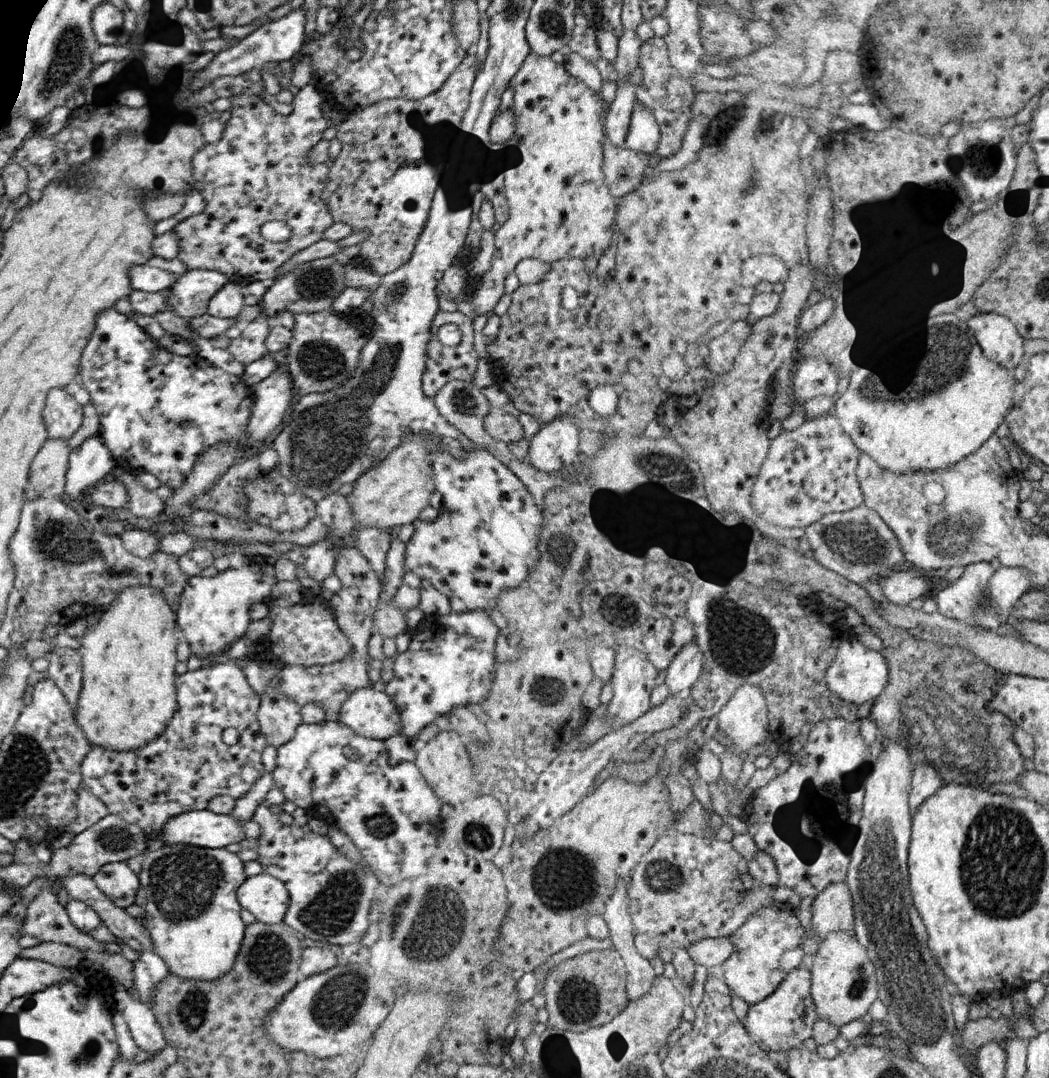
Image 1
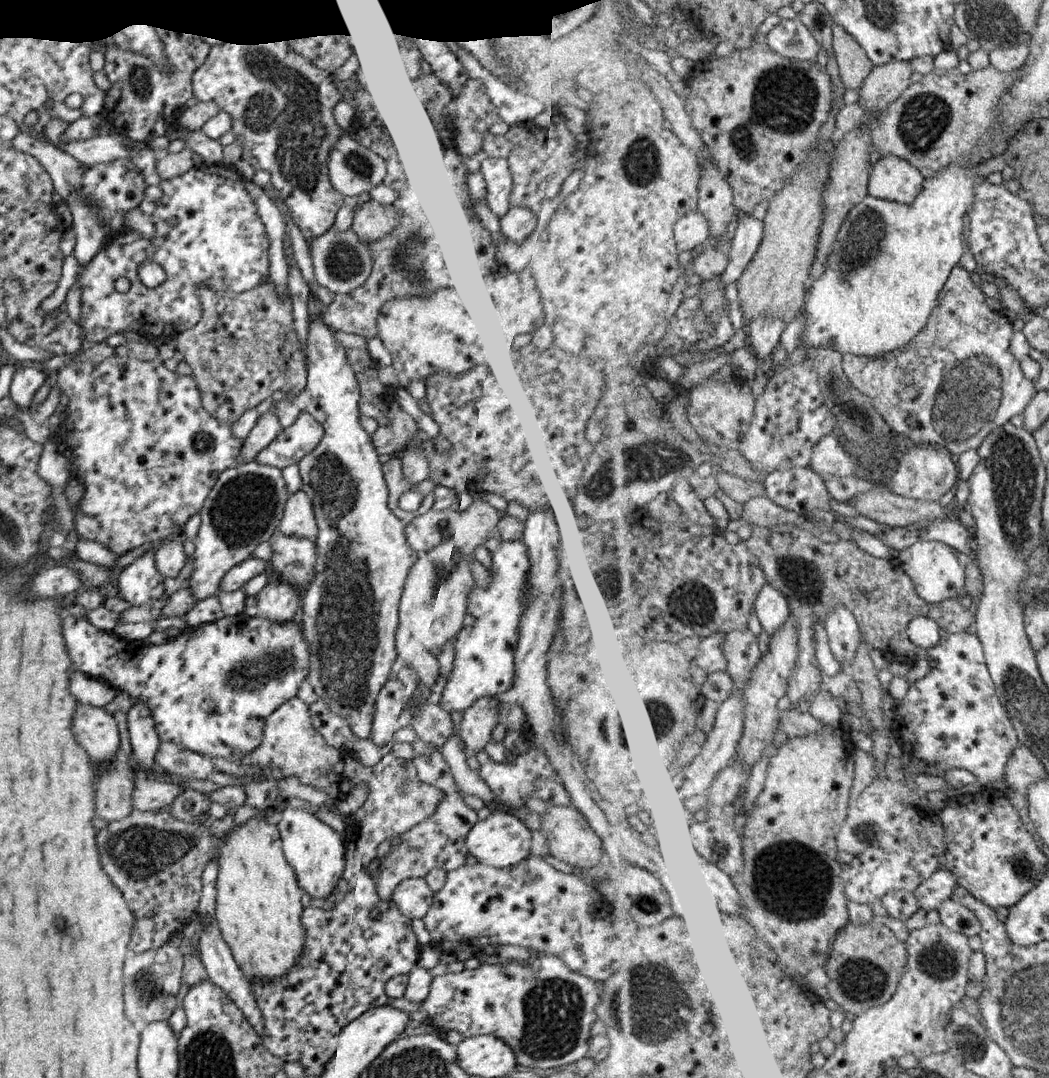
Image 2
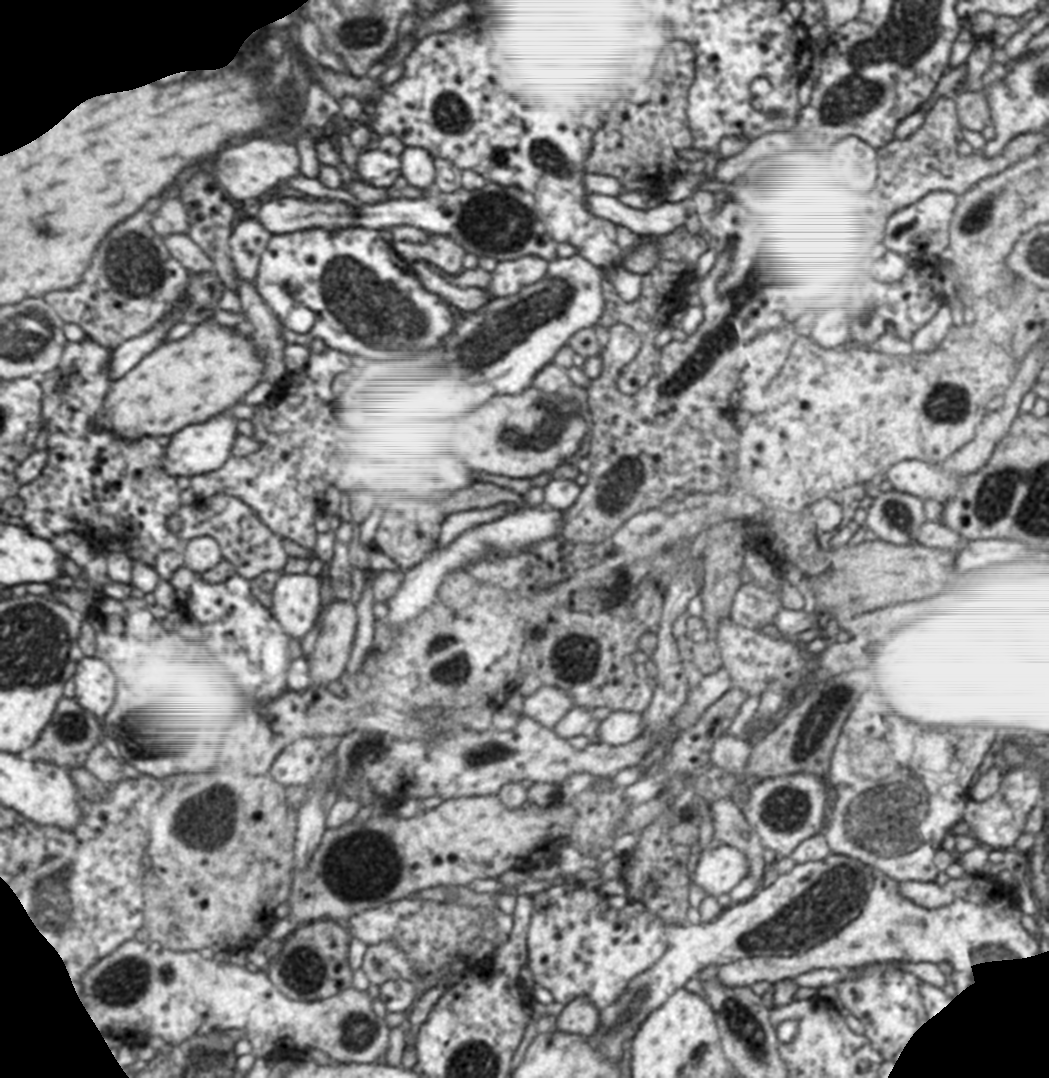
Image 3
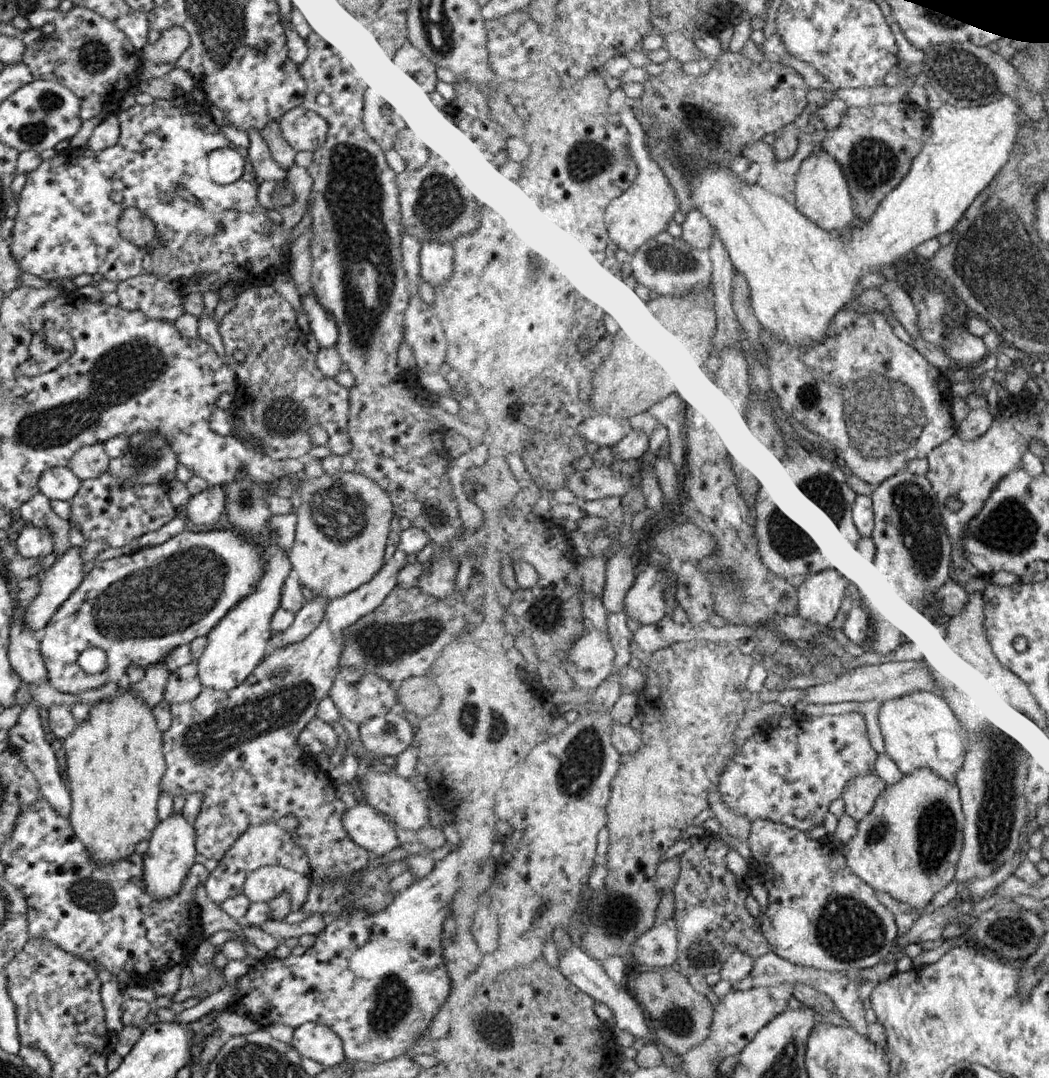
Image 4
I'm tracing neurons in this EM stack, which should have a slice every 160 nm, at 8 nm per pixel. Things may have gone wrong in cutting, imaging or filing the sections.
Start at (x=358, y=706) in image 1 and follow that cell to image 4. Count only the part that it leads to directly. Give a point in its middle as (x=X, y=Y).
(x=367, y=828)

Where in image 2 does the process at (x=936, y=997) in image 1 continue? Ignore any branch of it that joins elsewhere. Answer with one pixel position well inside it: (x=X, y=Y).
(x=1008, y=488)

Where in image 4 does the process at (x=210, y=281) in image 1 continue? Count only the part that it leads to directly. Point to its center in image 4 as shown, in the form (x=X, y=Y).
(x=35, y=543)

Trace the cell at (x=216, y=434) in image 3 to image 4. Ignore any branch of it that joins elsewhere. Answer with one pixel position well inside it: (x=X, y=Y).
(x=172, y=846)

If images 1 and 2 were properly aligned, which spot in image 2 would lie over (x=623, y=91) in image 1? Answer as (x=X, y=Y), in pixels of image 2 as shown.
(x=488, y=181)

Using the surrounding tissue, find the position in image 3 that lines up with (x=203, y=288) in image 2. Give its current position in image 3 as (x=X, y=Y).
(x=675, y=68)

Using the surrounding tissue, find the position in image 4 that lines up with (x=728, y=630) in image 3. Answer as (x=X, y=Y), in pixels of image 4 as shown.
(x=611, y=482)

